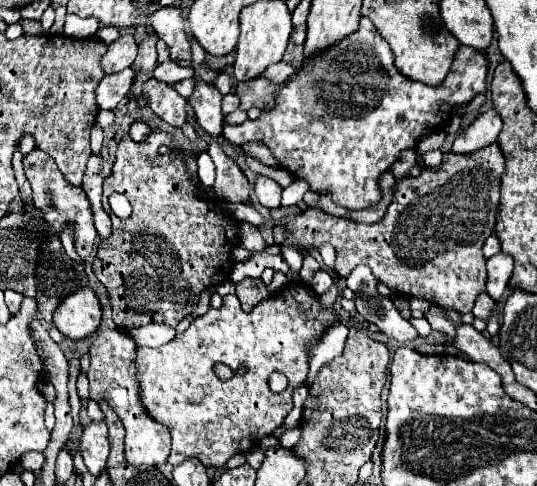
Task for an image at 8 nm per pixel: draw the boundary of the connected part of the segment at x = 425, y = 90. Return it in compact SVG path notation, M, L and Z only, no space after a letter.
M360 17L360 27L358 31L354 31L354 35L348 35L348 39L342 39L338 43L334 43L334 47L330 47L330 51L320 51L318 55L314 55L314 59L308 59L302 61L302 65L294 71L294 75L290 79L286 79L278 91L274 93L274 107L270 109L262 109L260 117L256 121L250 121L246 119L242 125L224 125L222 133L224 137L234 143L234 145L244 145L246 141L262 141L274 155L274 159L278 161L278 165L282 169L286 169L294 179L304 179L312 191L320 191L320 193L326 193L334 203L338 203L340 207L346 207L346 209L368 209L368 207L374 207L380 199L382 199L382 189L380 189L380 175L384 171L388 171L398 159L400 159L400 153L402 151L408 151L408 149L416 149L418 141L438 129L446 129L448 121L452 119L452 109L460 107L460 105L466 105L470 103L476 95L480 93L486 93L486 77L488 77L488 61L486 61L486 55L478 49L472 49L472 47L466 47L466 45L460 45L458 51L456 51L456 57L454 57L454 63L450 67L450 75L446 75L446 79L440 83L440 87L430 87L430 85L424 85L424 83L418 83L414 79L406 79L396 67L394 67L394 53L390 51L390 45L386 43L386 39L382 39L382 35L378 35L376 27L372 25L370 19L366 17Z

